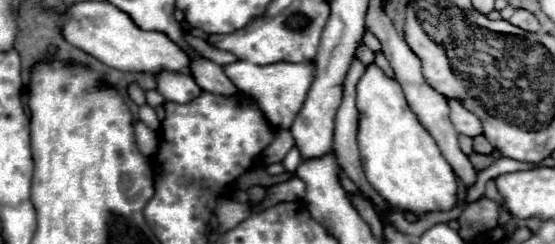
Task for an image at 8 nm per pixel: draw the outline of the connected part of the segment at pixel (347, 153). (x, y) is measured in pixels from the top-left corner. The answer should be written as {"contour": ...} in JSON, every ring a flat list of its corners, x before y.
{"contour":[[354,60,350,70,348,70,348,78,344,82,344,98,342,98,342,104,340,104,340,110,336,114,336,130,334,130,334,146,332,146,332,152,336,156,336,162,340,164,340,168,346,172,348,178,352,178,358,188,366,194,366,198,376,206,378,212,386,210,388,208,388,202,380,198,380,194,376,194,368,182,366,182,366,176,364,176,364,170,362,170,362,164,360,164,360,156,358,156,358,144,356,144,356,132,358,132,358,108,356,108,356,84,358,80,362,78,362,74,366,72,366,64,362,60]]}

